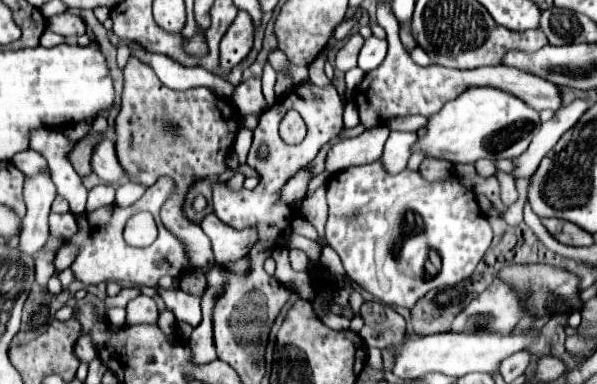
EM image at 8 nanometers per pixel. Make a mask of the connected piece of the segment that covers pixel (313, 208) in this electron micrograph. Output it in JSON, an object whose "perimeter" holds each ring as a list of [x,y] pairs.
{"perimeter":[[[319,187],[317,193],[303,201],[305,205],[305,217],[319,233],[319,245],[325,245],[325,223],[327,223],[327,201],[325,201],[325,189]]]}

